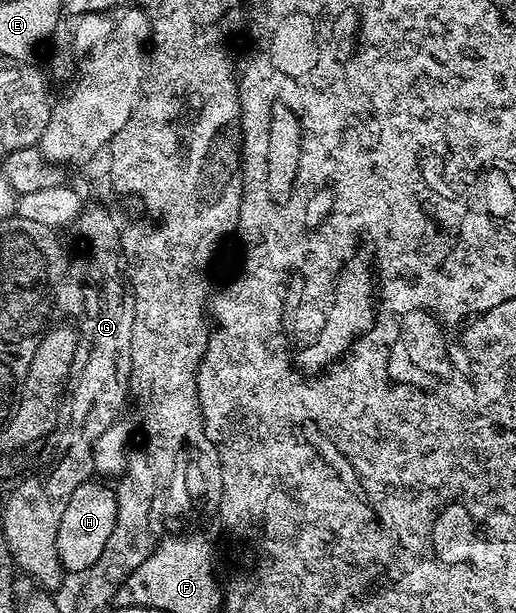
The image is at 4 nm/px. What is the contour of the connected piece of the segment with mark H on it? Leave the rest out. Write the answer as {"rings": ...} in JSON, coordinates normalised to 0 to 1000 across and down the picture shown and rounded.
{"rings":[[[169,786],[147,793],[147,799],[132,812],[132,825],[124,825],[124,845],[116,845],[116,858],[109,871],[109,897],[122,928],[130,935],[165,935],[202,904],[202,891],[217,873],[217,858],[225,858],[225,812],[221,796],[203,796],[198,790]]]}

